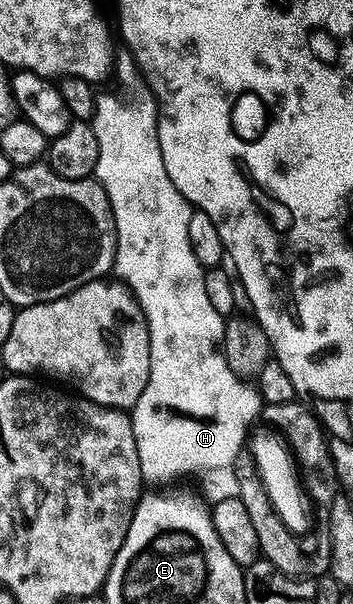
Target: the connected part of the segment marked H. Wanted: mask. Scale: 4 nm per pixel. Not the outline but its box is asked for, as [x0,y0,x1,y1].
[90,63,264,485]

